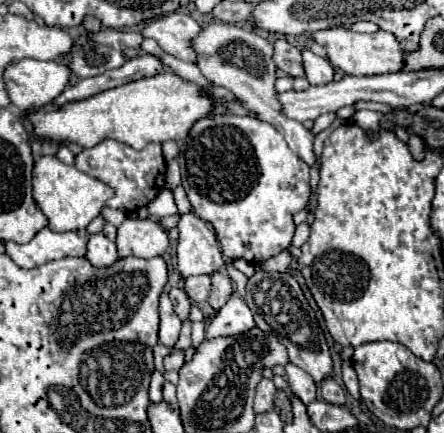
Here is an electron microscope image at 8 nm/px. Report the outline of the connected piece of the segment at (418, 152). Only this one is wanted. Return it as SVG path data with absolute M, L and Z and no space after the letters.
M408 131L408 133L410 133L408 149L410 149L410 153L412 153L412 157L414 157L416 161L422 161L422 159L424 159L424 143L422 143L412 131Z

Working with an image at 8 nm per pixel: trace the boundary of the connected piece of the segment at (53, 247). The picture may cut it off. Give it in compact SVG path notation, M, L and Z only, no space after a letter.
M48 227L36 233L36 237L24 245L8 241L6 255L20 267L32 269L42 263L62 257L82 257L86 253L86 237L76 231L54 233Z

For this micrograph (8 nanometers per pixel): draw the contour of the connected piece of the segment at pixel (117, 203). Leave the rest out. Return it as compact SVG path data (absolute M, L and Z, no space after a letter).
M106 139L92 149L84 149L80 155L76 155L74 167L82 173L88 173L108 187L114 189L114 197L106 201L110 209L120 211L134 211L140 207L146 207L162 189L164 189L164 173L166 173L166 161L162 157L162 149L158 143L150 143L146 149L132 149L124 143Z

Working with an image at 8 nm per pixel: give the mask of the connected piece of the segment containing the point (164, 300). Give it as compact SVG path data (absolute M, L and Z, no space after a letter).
M164 291L160 295L160 343L174 347L178 341L178 335L180 335L180 327L182 327L182 321L174 313L168 293Z

